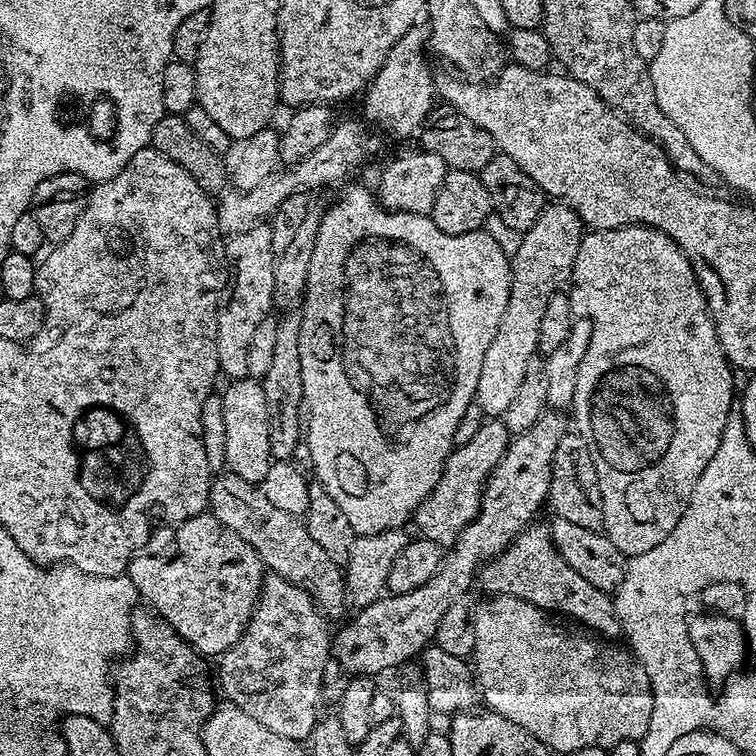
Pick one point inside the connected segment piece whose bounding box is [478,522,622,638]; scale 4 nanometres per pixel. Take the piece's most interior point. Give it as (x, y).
(531, 568)

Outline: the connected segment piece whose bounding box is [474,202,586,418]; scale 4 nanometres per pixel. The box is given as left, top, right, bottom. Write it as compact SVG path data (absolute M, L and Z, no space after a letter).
M559 202L549 203L542 210L538 222L530 226L520 237L518 250L512 257L512 281L510 282L510 298L506 302L506 310L502 314L502 322L498 322L498 330L494 330L494 339L482 358L482 374L478 374L475 403L484 412L485 417L503 417L506 410L510 410L510 402L518 395L522 382L522 374L526 374L526 362L537 355L538 329L542 323L542 313L546 311L546 302L554 298L556 292L561 291L571 281L574 258L578 258L578 246L585 234L584 223L578 214L567 204Z

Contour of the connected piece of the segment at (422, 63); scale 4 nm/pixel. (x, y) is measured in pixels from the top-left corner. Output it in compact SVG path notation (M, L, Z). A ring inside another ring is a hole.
M423 27L412 28L386 54L386 62L382 62L366 91L363 93L364 116L369 125L377 124L385 128L392 136L408 136L419 133L422 125L433 115L432 103L437 103L438 93L434 83L434 75L428 69L426 52L426 32Z

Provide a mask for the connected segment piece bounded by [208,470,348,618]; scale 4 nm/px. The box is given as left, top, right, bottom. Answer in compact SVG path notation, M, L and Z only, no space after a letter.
M227 470L213 475L208 491L208 508L210 515L218 518L226 530L234 530L242 542L250 542L250 546L254 546L258 558L271 575L305 588L325 617L343 614L348 595L344 589L341 565L328 557L314 538L310 538L310 530L306 530L299 515L278 509L266 498L260 486L246 482L246 478L238 478Z

